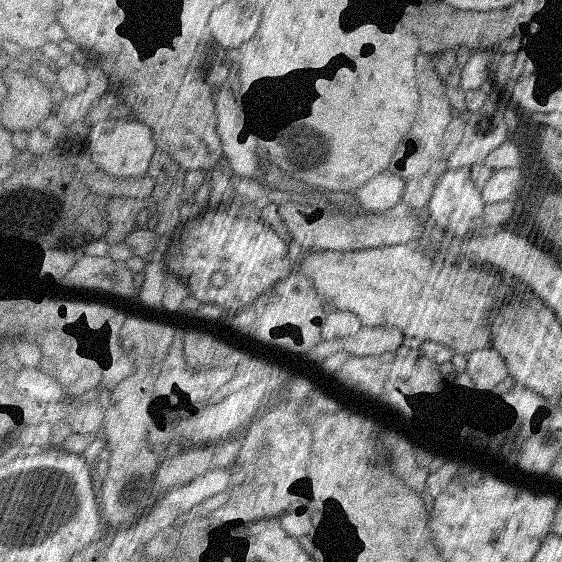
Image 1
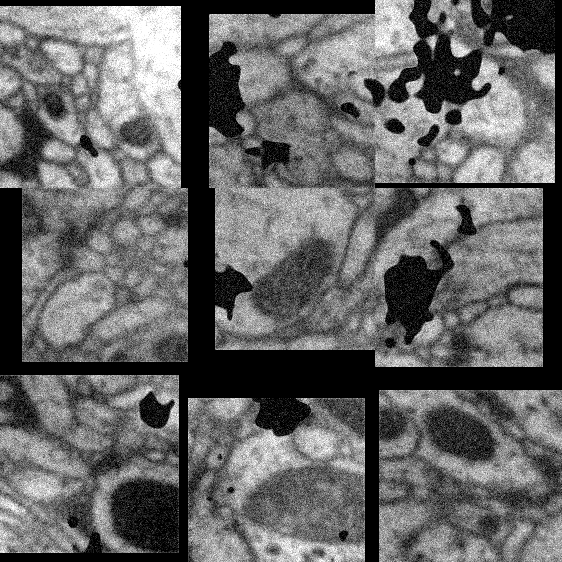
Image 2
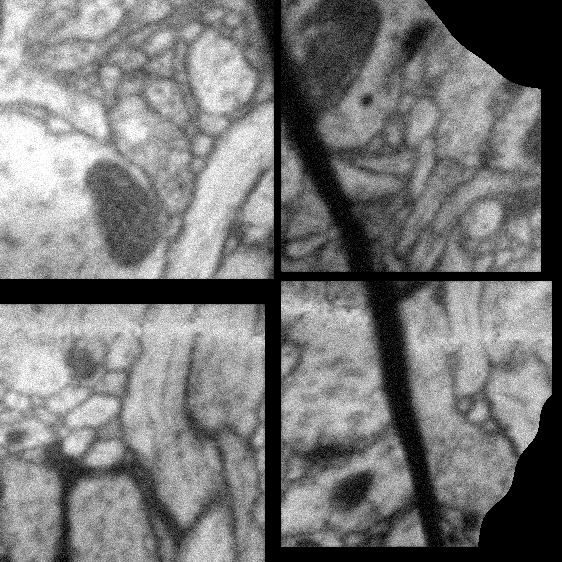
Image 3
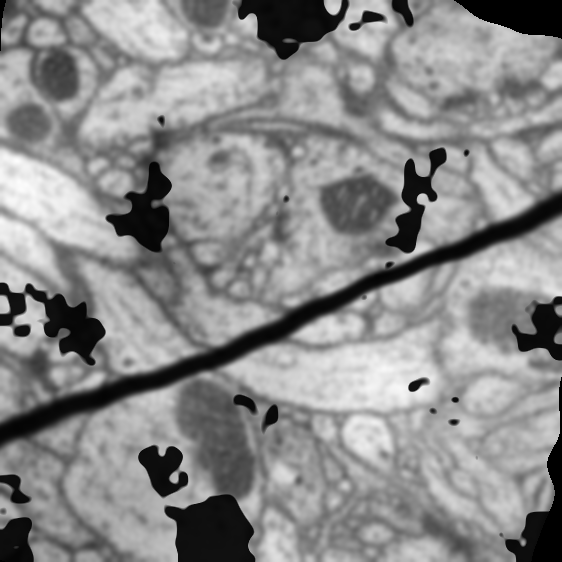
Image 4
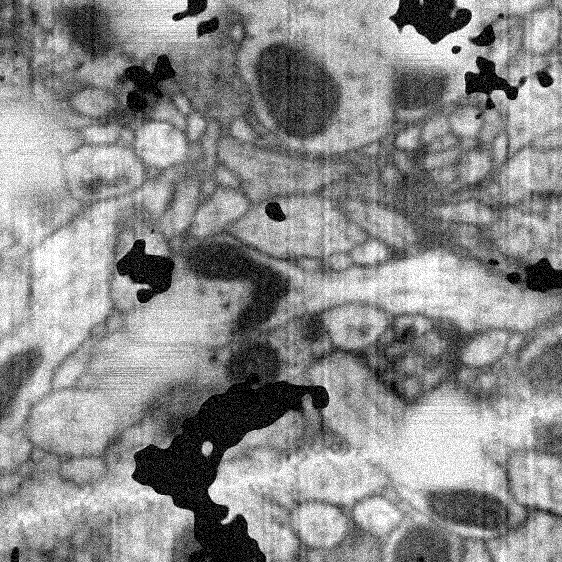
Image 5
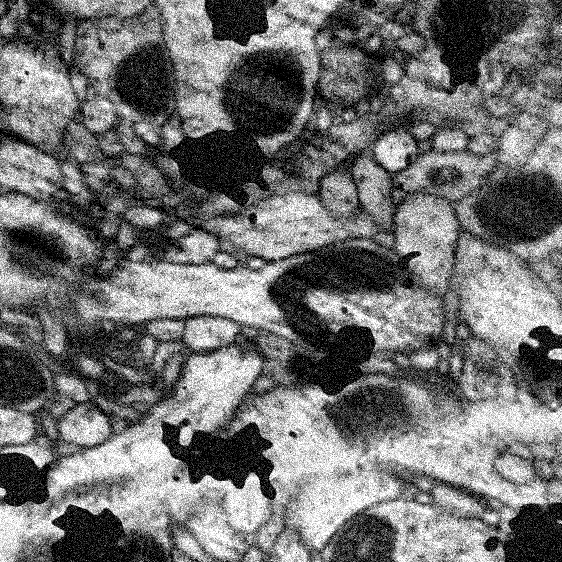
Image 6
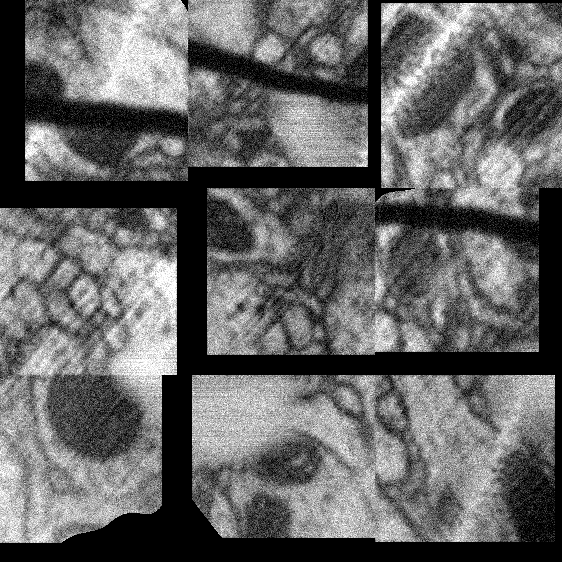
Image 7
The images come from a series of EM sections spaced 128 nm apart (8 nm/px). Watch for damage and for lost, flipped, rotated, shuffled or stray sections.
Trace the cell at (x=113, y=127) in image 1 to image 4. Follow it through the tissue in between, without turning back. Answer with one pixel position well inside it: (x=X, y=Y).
(x=369, y=437)

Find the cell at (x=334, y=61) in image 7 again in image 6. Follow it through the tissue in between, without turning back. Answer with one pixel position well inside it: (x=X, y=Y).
(x=98, y=115)

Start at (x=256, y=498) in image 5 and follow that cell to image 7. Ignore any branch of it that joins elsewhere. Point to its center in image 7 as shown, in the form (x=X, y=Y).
(x=319, y=417)

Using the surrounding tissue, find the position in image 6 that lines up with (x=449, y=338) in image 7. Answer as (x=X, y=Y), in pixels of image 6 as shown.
(x=95, y=388)

